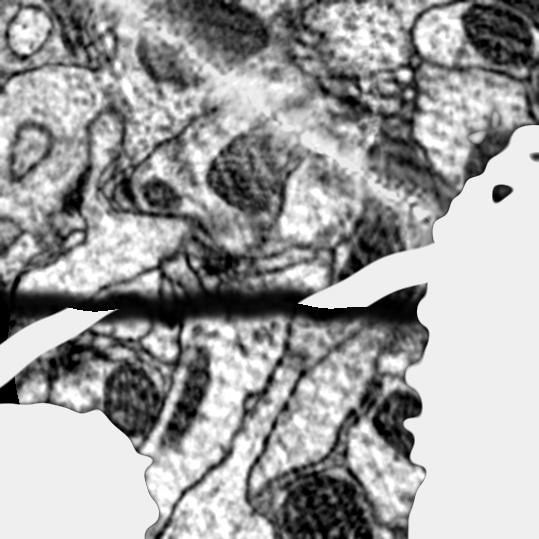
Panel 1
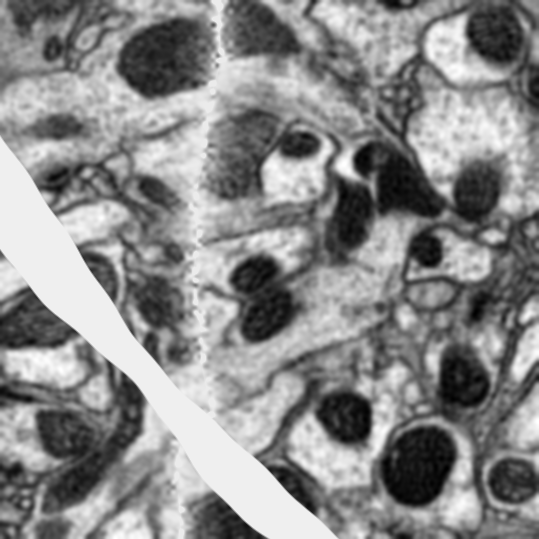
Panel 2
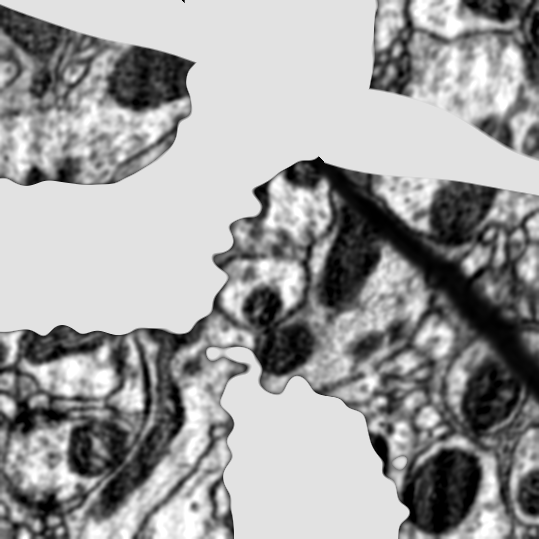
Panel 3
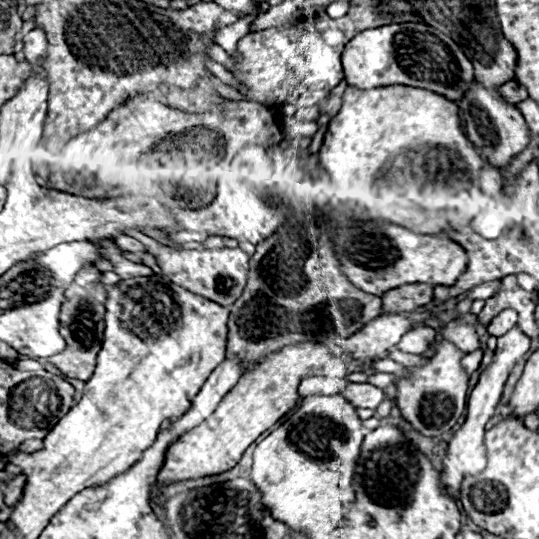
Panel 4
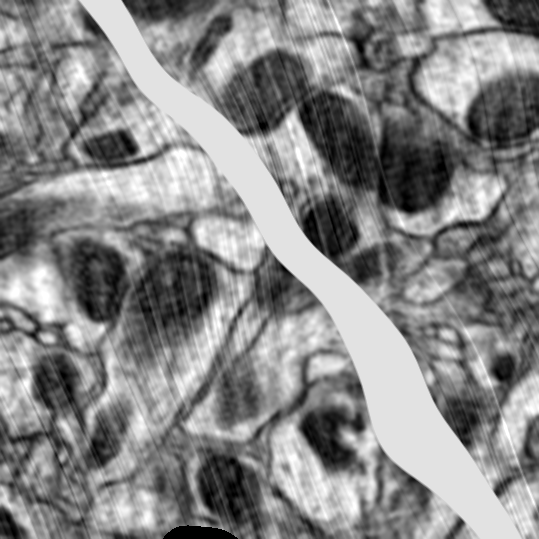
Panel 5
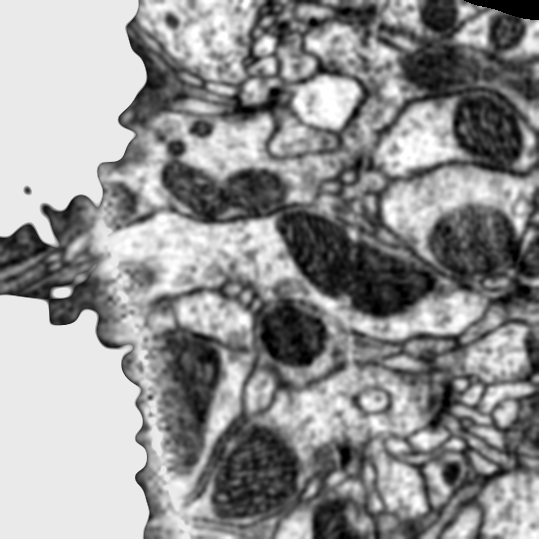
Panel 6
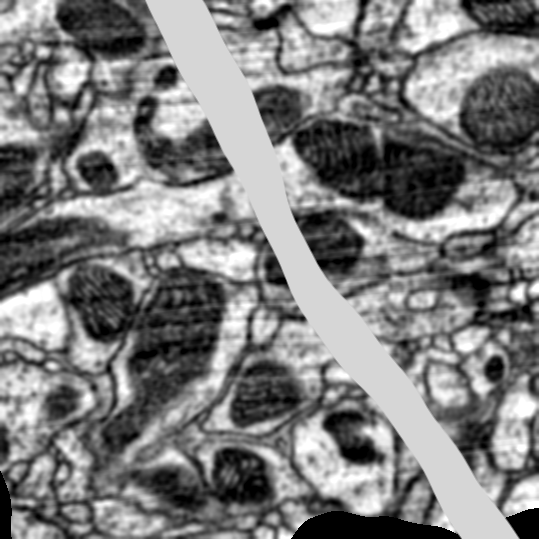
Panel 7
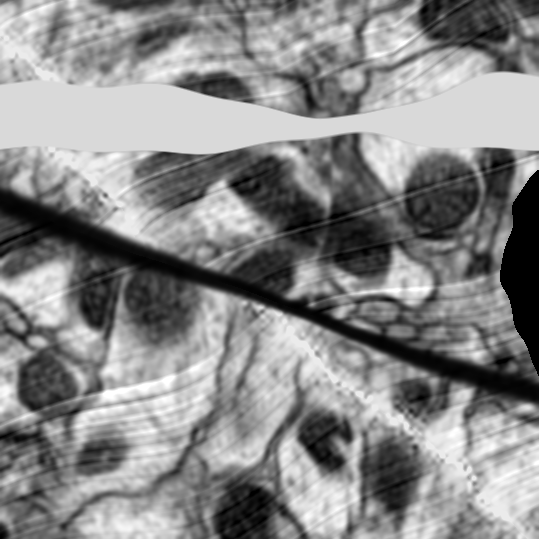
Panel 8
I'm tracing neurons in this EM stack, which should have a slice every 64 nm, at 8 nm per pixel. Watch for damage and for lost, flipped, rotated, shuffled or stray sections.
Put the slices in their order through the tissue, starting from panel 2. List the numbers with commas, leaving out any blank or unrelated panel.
2, 3, 1, 4, 8, 5, 7, 6

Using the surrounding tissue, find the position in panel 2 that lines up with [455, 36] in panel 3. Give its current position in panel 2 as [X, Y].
[458, 79]

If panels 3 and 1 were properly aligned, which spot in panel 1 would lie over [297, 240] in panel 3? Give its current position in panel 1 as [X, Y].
[321, 237]

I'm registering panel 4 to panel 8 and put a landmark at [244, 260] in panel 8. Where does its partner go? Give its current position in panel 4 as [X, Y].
[260, 256]

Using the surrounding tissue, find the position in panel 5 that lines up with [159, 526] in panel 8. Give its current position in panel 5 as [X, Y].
[151, 502]

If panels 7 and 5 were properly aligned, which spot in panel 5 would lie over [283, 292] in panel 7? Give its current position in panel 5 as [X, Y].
[283, 280]

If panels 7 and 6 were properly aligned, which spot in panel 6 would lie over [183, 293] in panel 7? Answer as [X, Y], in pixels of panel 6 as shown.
[172, 361]

